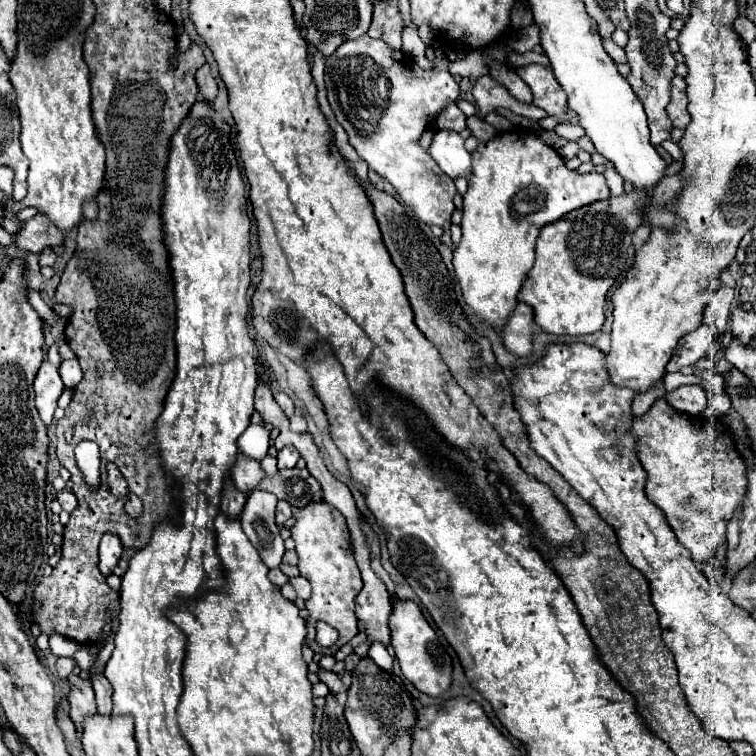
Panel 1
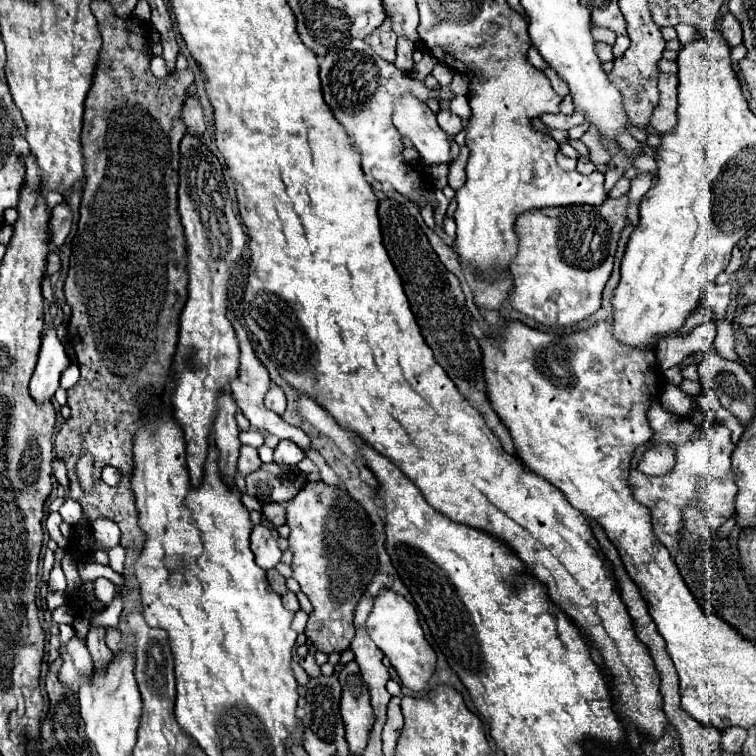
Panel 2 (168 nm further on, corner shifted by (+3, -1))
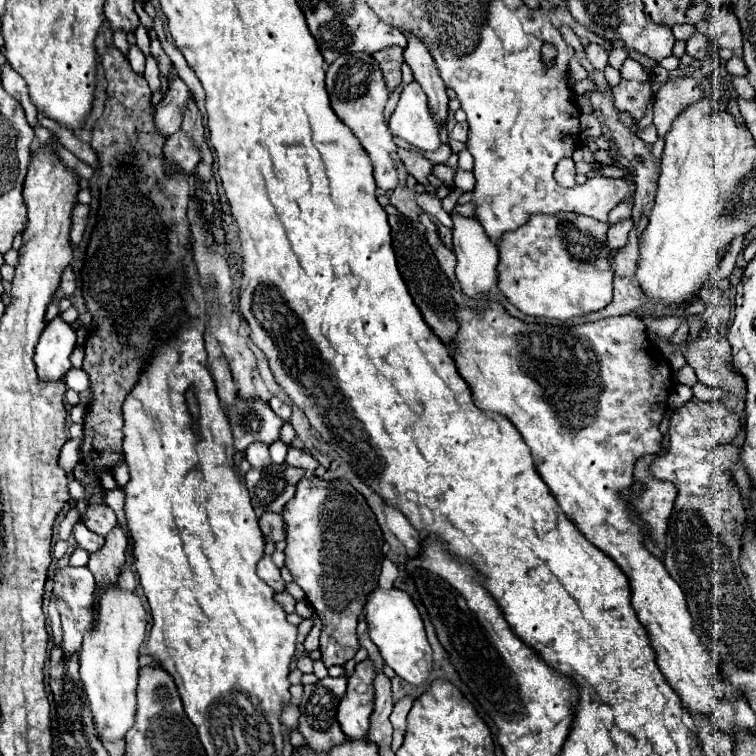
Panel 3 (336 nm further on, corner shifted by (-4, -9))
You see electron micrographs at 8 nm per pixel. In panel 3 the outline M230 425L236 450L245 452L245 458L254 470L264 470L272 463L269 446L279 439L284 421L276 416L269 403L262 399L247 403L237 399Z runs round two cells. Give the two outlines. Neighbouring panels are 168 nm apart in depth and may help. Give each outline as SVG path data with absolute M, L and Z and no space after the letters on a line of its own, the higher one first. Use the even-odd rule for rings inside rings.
M237 399L233 413L230 414L230 425L233 443L236 450L245 452L251 444L259 443L272 446L279 439L284 421L276 416L269 403L262 399L247 403Z
M251 444L245 453L246 460L250 462L250 466L254 470L264 470L264 468L268 468L269 464L272 463L269 446L265 446L264 444Z

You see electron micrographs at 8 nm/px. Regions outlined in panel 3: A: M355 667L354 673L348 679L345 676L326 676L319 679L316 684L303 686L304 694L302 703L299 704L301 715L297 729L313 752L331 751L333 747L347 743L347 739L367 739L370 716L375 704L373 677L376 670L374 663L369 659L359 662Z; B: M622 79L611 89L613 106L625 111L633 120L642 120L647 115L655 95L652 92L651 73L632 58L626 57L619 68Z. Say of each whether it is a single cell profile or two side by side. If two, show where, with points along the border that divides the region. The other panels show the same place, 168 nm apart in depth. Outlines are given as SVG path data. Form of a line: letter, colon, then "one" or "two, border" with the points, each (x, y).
A: two, border (347, 679), (345, 693), (339, 702), (335, 714), (347, 738)
B: two, border (622, 79), (636, 79), (650, 79)

